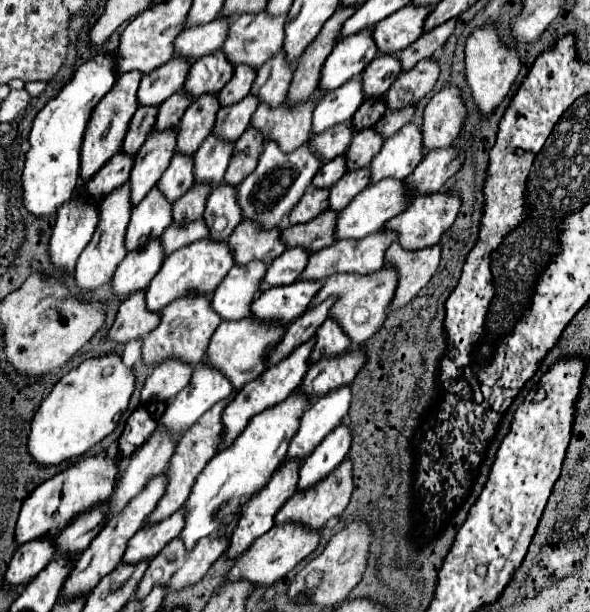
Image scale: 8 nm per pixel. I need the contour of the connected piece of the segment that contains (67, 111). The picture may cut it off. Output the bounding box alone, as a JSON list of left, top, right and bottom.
[24,54,116,216]

